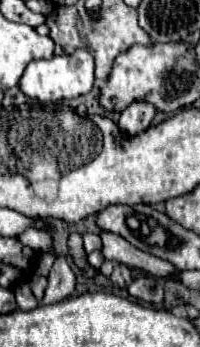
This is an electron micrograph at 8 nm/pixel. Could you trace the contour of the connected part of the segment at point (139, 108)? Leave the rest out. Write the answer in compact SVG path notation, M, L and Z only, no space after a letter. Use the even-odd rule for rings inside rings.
M138 100L138 102L132 102L126 110L122 110L118 126L126 134L138 134L140 130L146 130L152 124L154 114L156 110L154 106L150 106L150 102Z

